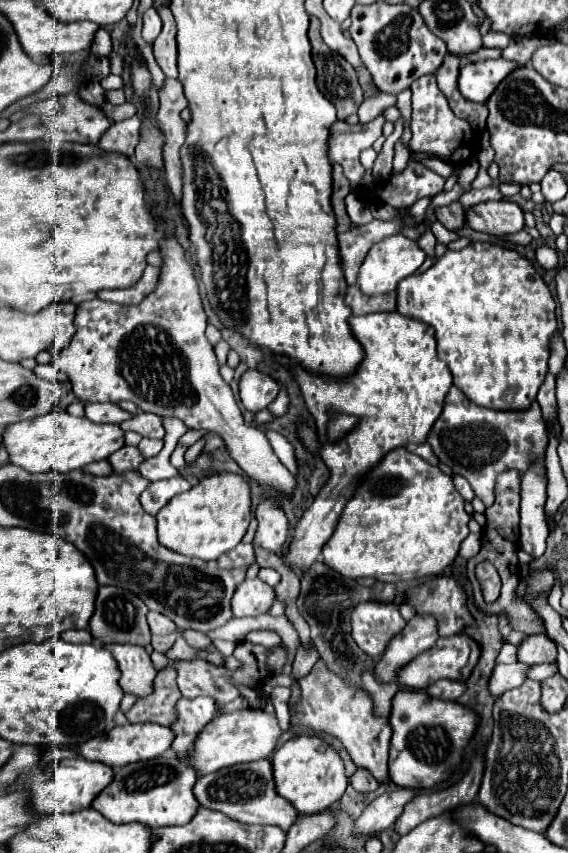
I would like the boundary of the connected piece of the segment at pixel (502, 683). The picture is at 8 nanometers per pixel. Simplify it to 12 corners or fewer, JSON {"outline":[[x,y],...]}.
{"outline":[[497,664],[489,678],[491,696],[525,680],[527,664]]}

